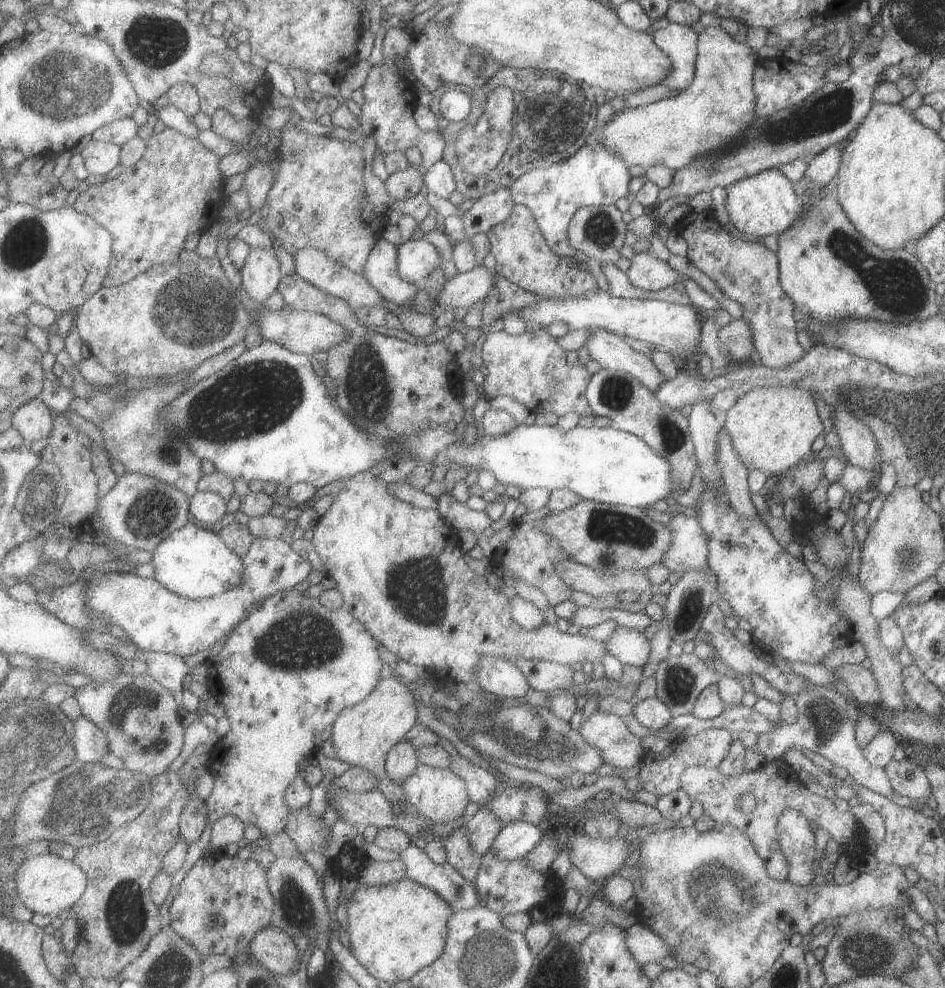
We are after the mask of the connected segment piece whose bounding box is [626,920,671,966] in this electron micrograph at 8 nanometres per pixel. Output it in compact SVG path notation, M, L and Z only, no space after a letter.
M640 920L626 932L629 935L627 946L633 952L634 959L642 966L660 963L662 959L671 956L669 947Z

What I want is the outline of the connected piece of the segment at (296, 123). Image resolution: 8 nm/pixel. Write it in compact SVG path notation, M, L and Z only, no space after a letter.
M293 110L291 121L283 130L283 140L278 149L281 168L276 172L275 186L269 195L270 212L266 220L271 233L274 234L283 249L293 256L303 249L315 247L327 253L341 266L360 275L368 274L368 264L374 250L384 236L386 228L392 224L392 214L382 215L376 204L368 196L366 188L366 158L360 143L340 141L328 135L314 135L301 128L303 118Z

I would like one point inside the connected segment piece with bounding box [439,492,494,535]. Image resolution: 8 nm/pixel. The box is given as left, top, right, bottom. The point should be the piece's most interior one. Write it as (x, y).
(461, 516)

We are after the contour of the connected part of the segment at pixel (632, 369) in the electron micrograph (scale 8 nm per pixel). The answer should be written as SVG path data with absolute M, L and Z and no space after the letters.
M602 328L590 330L592 335L585 346L588 347L591 359L596 360L602 368L626 372L652 393L656 393L666 381L650 356L636 352L630 340Z

